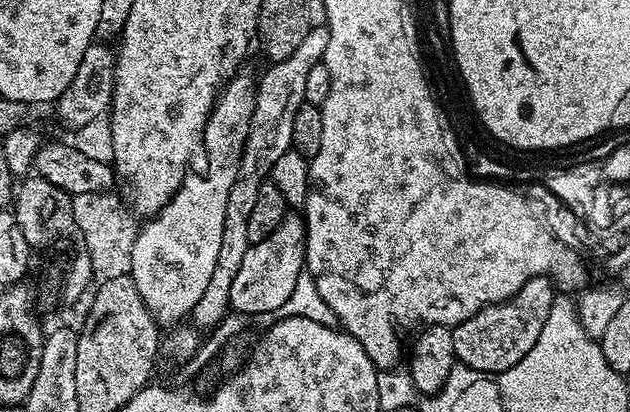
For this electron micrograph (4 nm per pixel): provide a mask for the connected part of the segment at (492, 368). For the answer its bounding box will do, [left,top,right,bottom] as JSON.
[452,277,555,375]

